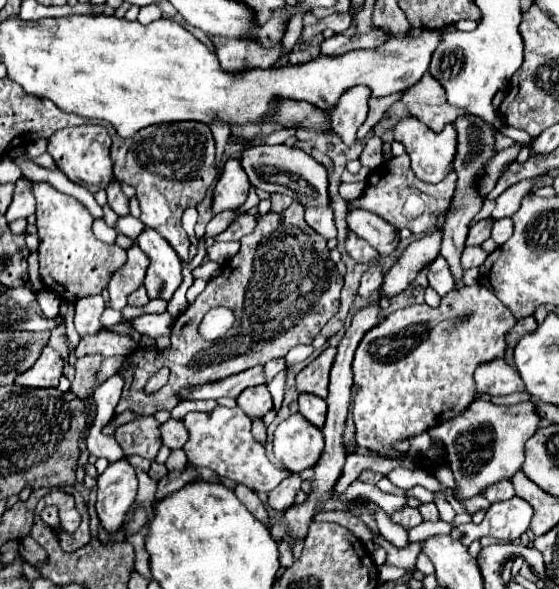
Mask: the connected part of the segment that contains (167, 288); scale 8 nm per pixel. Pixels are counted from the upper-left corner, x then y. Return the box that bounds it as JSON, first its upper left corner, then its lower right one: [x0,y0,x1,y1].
[138,228,182,302]

